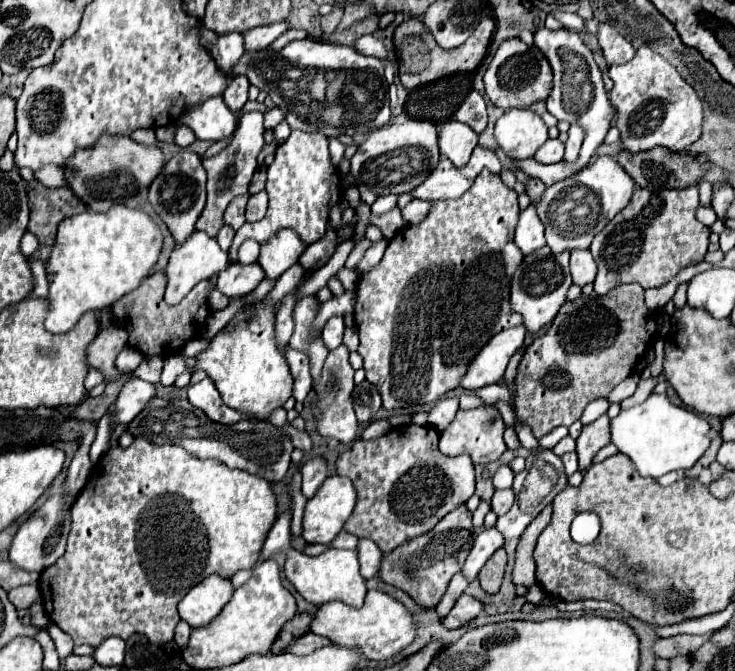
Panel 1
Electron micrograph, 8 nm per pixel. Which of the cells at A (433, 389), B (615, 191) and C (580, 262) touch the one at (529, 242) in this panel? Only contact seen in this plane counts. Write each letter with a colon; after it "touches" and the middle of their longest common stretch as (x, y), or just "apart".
A: touches (514, 233)
B: touches (541, 221)
C: apart

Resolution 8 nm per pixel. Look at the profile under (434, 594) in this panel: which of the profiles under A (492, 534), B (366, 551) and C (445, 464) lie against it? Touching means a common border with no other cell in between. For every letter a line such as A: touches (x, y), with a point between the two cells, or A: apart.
A: touches (469, 552)
B: touches (380, 565)
C: touches (427, 530)

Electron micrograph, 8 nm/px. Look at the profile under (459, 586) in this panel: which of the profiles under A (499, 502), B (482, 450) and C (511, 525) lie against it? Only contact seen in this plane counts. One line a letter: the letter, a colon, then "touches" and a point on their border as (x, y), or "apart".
A: apart
B: apart
C: apart

